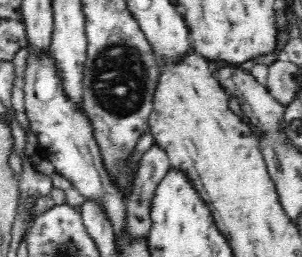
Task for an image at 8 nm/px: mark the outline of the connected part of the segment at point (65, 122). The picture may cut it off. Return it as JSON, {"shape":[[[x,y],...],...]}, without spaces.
{"shape":[[[29,50],[24,71],[24,107],[29,127],[36,135],[38,153],[54,165],[56,173],[63,175],[86,200],[100,200],[114,224],[115,239],[121,232],[126,209],[118,188],[107,181],[103,161],[94,130],[80,103],[66,94],[65,82],[56,64],[54,54],[48,50]]]}

